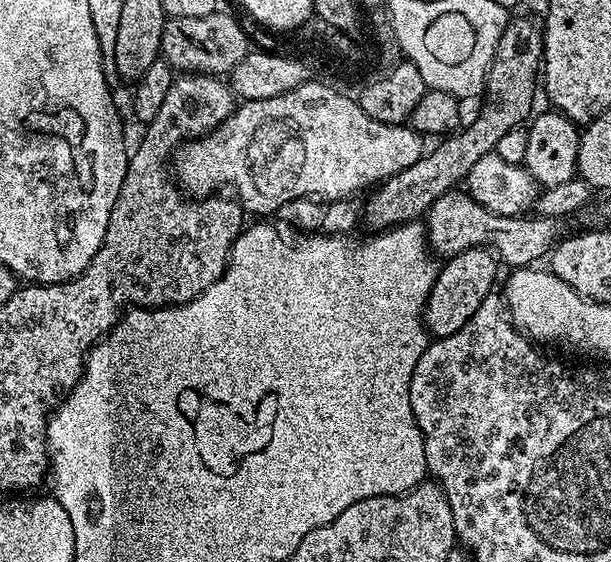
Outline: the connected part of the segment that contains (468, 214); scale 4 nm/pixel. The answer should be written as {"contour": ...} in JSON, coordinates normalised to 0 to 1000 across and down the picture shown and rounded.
{"contour":[[[759,338],[725,345],[702,368],[699,379],[699,425],[702,440],[717,457],[733,459],[758,452],[758,445],[799,438],[828,479],[863,477],[890,464],[905,447],[905,436],[920,422],[920,393],[908,386],[871,381],[818,384],[804,381],[777,359]]]}

